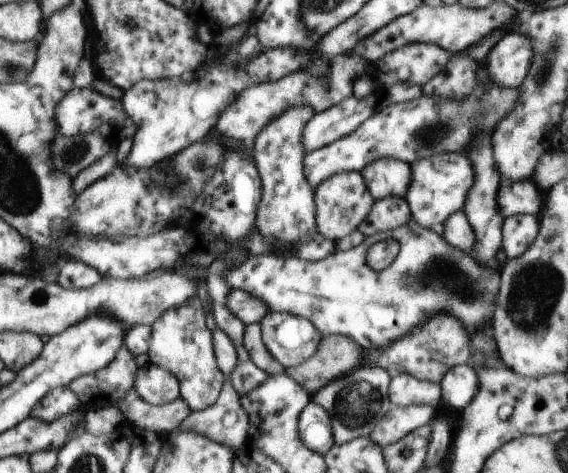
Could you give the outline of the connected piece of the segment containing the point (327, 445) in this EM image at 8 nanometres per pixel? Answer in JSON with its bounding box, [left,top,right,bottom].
[298,402,335,455]

